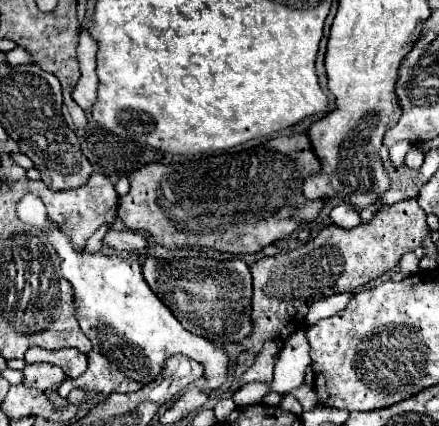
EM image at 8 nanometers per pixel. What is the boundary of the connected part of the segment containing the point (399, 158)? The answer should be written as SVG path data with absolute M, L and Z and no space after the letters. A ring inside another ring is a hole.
M397 142L397 144L393 144L389 148L389 160L391 160L391 164L393 164L395 170L399 170L399 168L405 166L405 154L409 152L409 148L411 148L409 142Z

